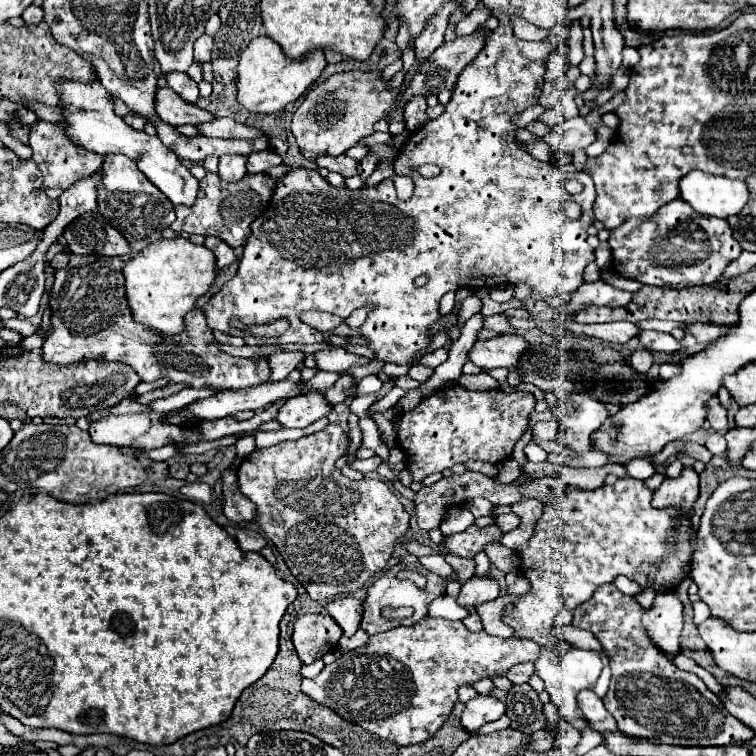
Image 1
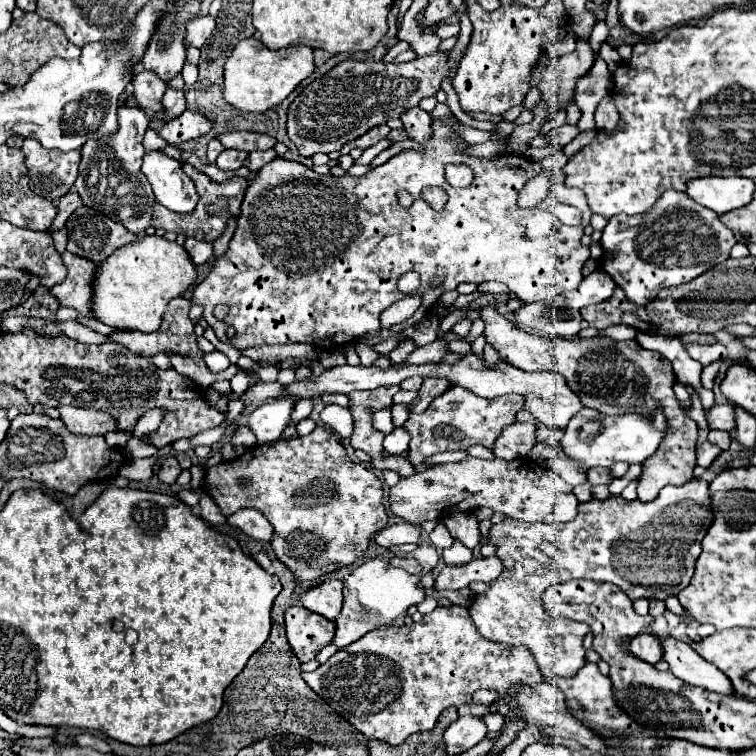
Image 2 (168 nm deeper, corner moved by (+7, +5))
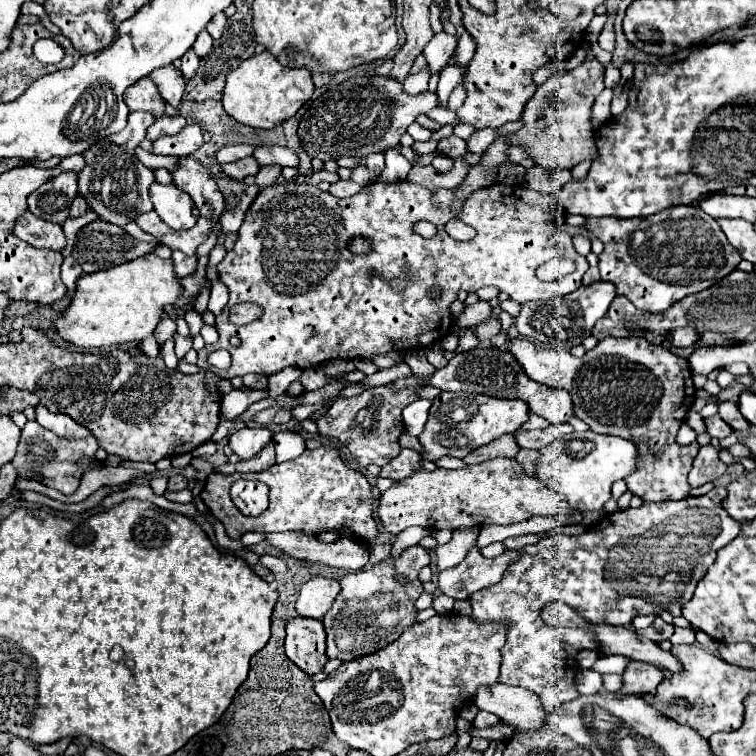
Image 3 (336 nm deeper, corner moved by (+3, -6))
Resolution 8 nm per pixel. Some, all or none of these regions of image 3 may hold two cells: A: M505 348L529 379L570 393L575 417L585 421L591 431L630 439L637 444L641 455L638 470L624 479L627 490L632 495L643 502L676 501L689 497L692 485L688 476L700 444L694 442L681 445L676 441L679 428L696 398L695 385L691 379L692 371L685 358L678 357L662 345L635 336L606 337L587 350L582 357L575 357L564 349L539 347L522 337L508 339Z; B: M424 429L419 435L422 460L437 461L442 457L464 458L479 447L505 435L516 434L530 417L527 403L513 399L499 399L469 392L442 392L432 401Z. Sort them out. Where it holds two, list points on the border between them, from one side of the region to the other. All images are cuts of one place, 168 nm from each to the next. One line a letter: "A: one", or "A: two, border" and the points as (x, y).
A: one
B: one

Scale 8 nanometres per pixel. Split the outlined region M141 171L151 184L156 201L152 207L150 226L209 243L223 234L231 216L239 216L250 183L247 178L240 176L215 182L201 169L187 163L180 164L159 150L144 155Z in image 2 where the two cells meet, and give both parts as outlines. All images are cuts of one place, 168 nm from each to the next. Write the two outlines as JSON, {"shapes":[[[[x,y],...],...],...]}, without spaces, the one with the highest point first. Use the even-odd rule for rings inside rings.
{"shapes":[[[[152,151],[144,155],[141,171],[151,184],[155,201],[160,206],[176,214],[195,210],[199,201],[197,189],[177,160],[162,151]]],[[[183,163],[181,164],[181,168],[192,180],[192,184],[195,184],[195,189],[197,189],[199,201],[195,210],[187,214],[176,214],[156,203],[152,207],[150,226],[155,229],[162,228],[166,232],[175,232],[175,234],[183,235],[183,237],[192,237],[196,238],[196,240],[212,243],[223,234],[227,226],[227,220],[231,216],[239,216],[239,213],[241,213],[241,203],[243,202],[243,198],[245,198],[245,192],[250,182],[247,178],[233,176],[229,180],[219,183],[201,172],[201,169],[191,166],[191,164]]]]}

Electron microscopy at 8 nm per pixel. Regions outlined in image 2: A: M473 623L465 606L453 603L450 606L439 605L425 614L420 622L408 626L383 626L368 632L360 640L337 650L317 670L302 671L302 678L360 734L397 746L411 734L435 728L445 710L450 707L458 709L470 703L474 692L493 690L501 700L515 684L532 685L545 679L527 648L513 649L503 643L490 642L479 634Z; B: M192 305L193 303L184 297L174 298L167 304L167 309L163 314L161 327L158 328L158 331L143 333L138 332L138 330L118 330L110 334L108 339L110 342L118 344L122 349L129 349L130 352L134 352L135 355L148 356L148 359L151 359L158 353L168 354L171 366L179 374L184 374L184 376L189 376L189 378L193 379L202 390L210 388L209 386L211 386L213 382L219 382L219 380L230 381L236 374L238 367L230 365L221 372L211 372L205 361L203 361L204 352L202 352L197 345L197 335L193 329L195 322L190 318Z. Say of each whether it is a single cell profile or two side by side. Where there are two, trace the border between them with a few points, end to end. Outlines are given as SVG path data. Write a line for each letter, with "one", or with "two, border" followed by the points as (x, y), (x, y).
A: one
B: two, border (168, 354), (188, 355), (194, 360), (202, 359)

